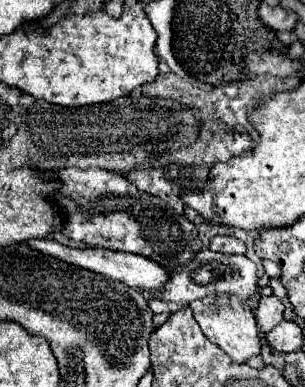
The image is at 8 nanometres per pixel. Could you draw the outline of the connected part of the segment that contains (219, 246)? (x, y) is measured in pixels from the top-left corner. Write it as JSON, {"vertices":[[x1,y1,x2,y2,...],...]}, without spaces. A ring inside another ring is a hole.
{"vertices":[[215,236,209,244,211,250,215,252,225,252,225,254,245,254,245,244,239,238,233,236]]}

